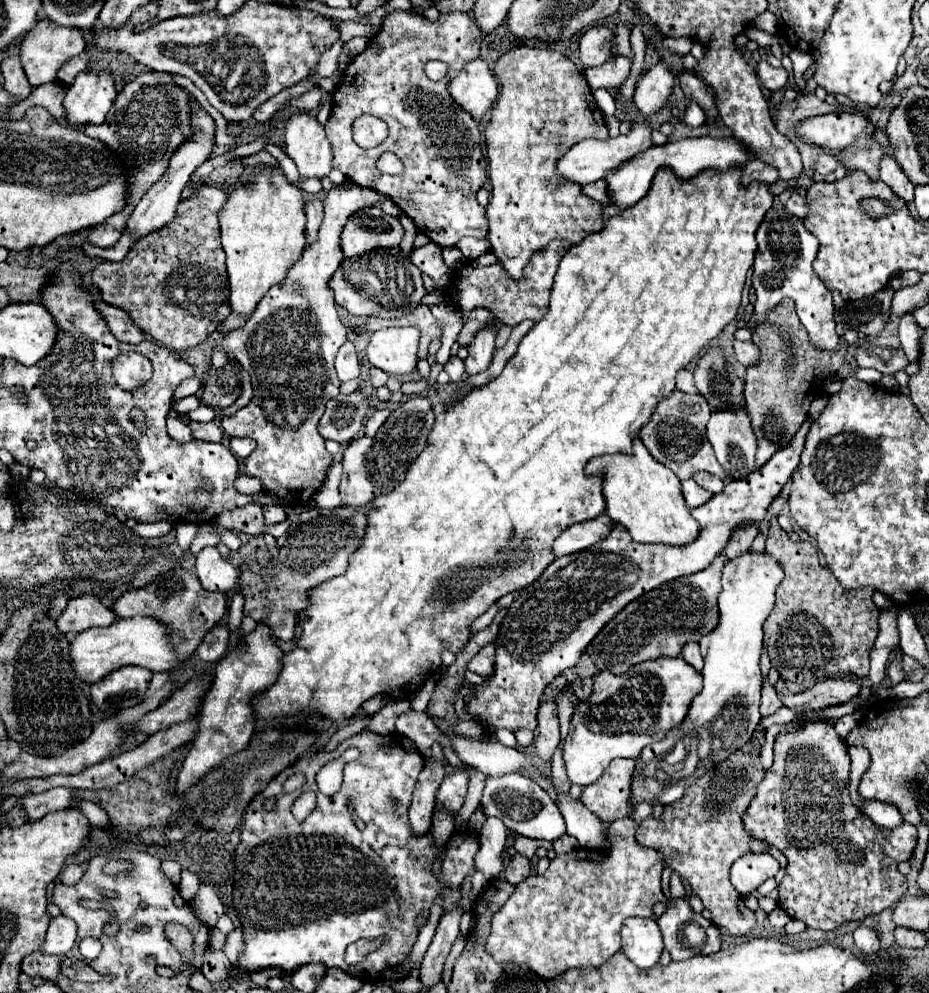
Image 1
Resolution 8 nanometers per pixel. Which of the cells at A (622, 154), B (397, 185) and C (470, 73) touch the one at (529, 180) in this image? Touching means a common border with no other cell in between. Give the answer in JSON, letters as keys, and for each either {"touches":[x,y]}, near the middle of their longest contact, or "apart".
{"A":{"touches":[566,153]},"B":{"touches":[484,154]},"C":{"touches":[498,86]}}

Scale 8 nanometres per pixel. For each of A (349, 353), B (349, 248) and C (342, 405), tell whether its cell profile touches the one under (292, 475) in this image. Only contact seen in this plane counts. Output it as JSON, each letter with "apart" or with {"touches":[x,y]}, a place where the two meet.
{"A":{"touches":[334,361]},"B":{"touches":[344,225]},"C":{"touches":[321,416]}}

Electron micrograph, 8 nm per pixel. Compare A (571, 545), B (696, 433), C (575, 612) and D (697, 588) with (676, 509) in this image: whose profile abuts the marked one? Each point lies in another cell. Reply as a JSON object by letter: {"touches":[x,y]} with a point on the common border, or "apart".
{"A":{"touches":[611,518]},"B":{"touches":[658,460]},"C":{"touches":[660,543]},"D":"apart"}

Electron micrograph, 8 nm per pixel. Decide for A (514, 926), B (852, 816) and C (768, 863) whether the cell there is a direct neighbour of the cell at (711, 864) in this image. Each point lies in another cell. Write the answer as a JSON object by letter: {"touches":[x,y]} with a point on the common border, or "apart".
{"A":{"touches":[649,847]},"B":{"touches":[746,811]},"C":{"touches":[734,863]}}

